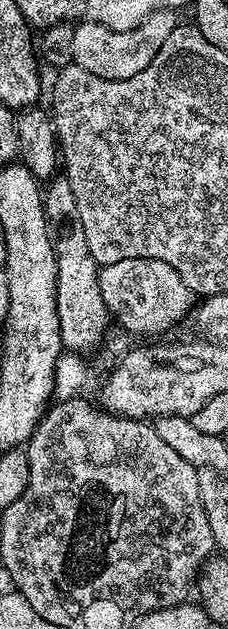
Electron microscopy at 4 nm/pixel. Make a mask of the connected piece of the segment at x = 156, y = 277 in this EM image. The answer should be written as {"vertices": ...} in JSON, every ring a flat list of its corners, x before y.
{"vertices":[[124,259,114,263,104,264,98,270,99,290,103,293,103,301,107,305,110,316,117,319,129,331,137,335,157,335,160,331,169,331,181,318,188,316,195,307,193,290,185,284,183,277,167,265,167,261,155,261,154,259]]}

